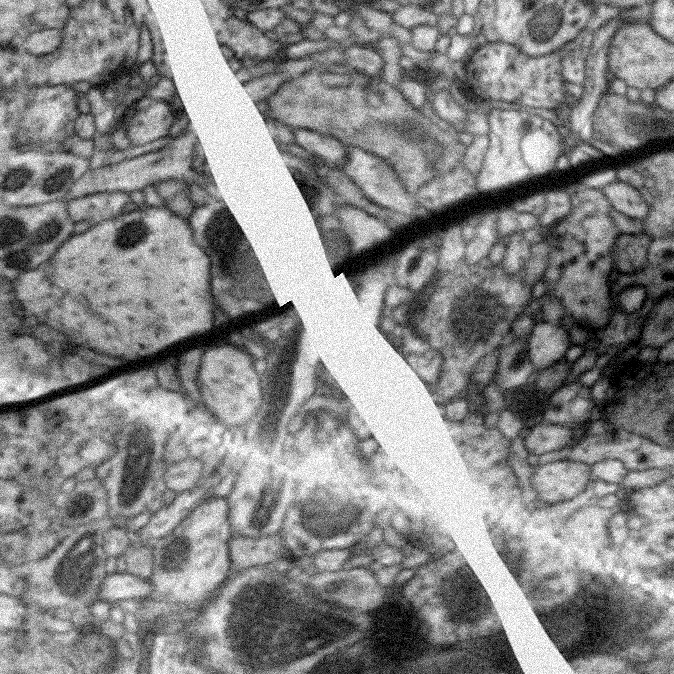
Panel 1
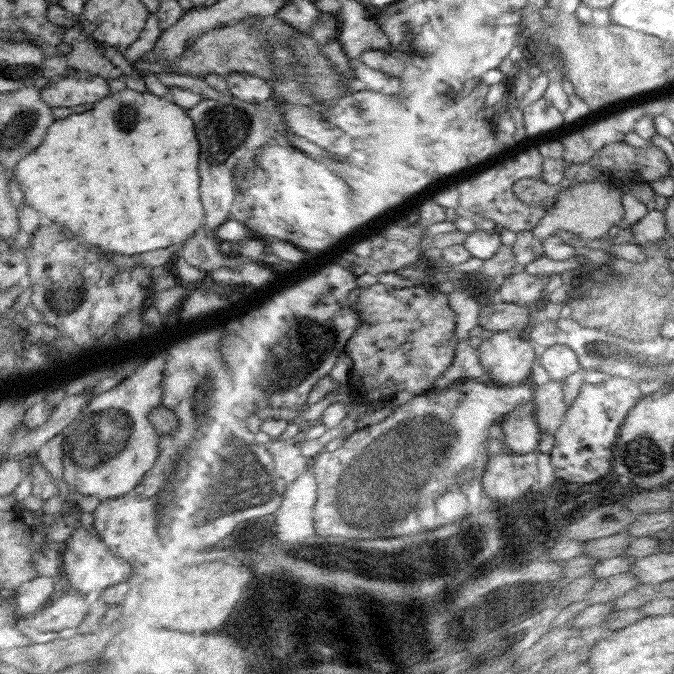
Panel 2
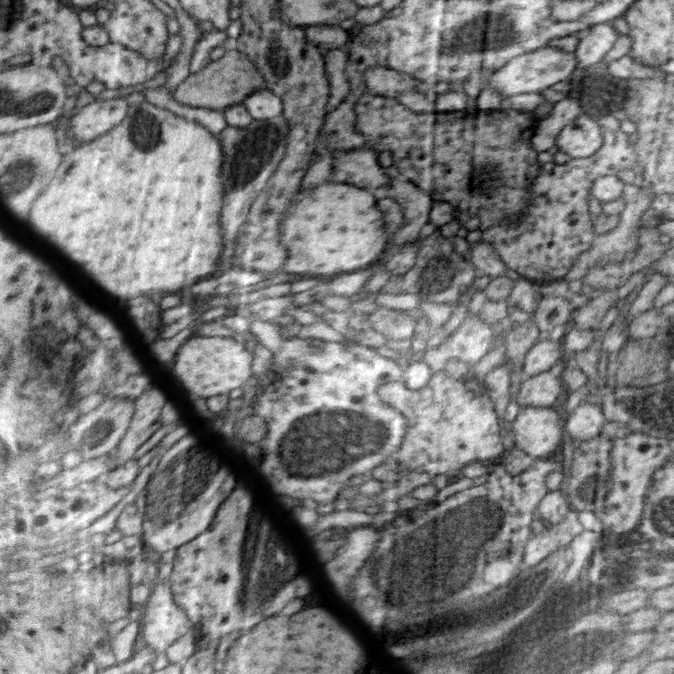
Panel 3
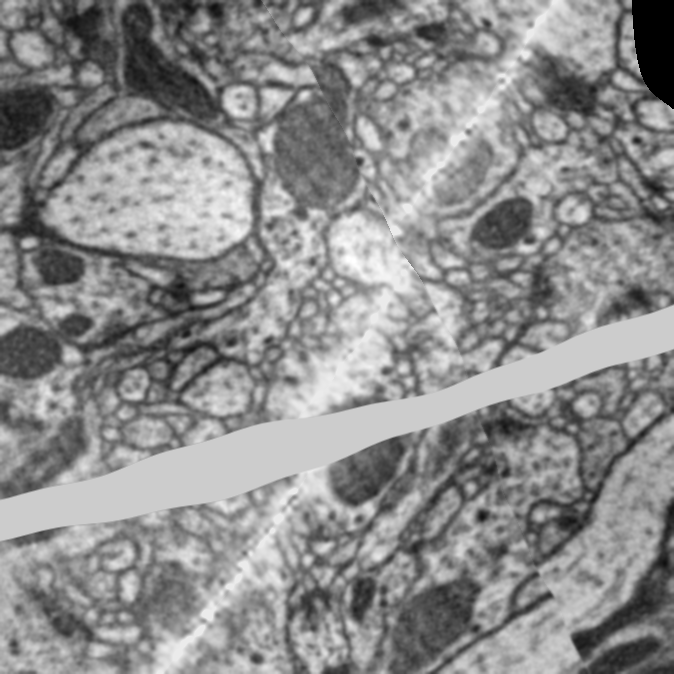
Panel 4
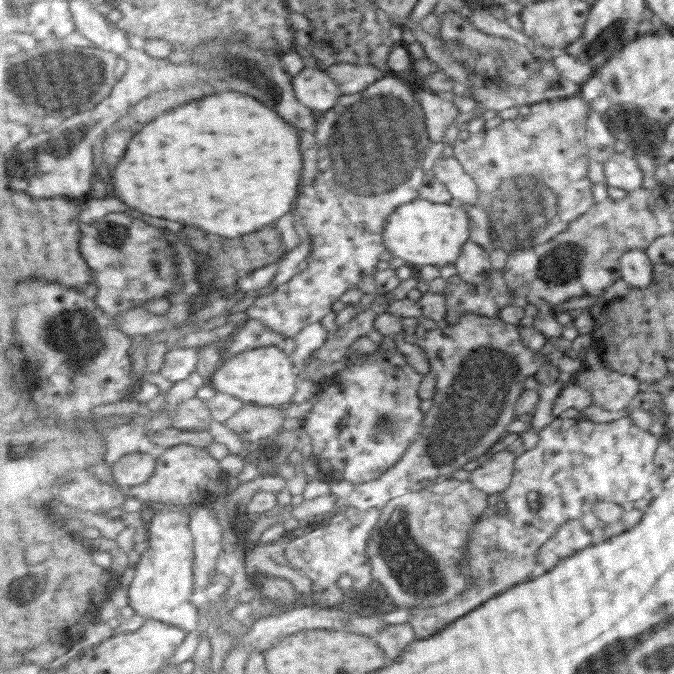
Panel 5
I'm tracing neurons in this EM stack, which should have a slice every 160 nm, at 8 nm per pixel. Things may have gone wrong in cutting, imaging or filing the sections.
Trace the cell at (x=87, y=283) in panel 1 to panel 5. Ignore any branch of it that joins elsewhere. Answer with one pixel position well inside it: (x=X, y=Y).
(x=229, y=165)

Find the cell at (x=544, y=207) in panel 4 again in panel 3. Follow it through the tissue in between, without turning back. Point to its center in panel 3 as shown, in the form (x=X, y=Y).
(x=555, y=232)

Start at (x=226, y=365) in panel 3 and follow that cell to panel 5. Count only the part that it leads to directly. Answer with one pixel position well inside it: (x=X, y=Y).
(x=265, y=377)

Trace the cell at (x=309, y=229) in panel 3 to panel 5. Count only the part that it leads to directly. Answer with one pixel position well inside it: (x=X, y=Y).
(x=424, y=234)

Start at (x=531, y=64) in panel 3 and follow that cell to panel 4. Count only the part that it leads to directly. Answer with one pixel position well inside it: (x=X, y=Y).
(x=503, y=8)

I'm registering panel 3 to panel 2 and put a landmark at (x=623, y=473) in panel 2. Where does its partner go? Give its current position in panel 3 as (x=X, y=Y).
(x=651, y=525)

